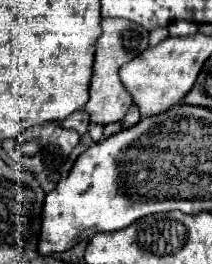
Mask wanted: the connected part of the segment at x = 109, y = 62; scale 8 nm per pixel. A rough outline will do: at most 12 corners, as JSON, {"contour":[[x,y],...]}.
{"contour":[[102,19],[90,125],[124,119],[132,101],[118,69],[148,47],[148,31]]}

